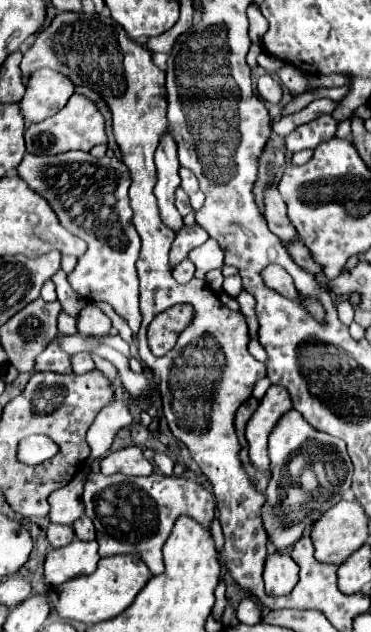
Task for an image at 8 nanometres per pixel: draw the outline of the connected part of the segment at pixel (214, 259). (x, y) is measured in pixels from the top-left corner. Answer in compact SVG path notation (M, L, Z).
M207 239L203 245L195 247L189 253L189 259L197 267L197 271L195 271L195 277L197 279L205 279L205 273L207 271L223 267L223 251L221 251L221 247L217 245L215 239Z

